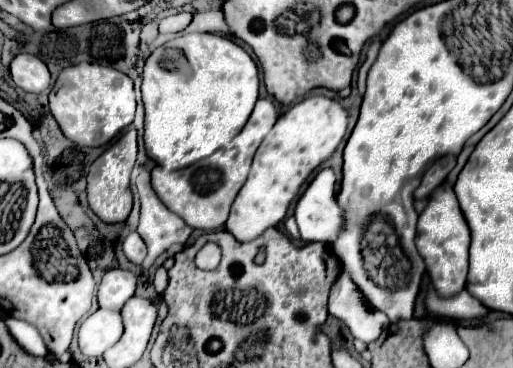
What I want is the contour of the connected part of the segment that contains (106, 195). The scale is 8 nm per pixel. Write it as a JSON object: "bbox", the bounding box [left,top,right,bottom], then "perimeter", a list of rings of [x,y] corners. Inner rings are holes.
{"bbox":[86,129,136,223],"perimeter":[[[136,129],[126,131],[116,139],[92,165],[86,175],[88,179],[88,205],[104,223],[124,223],[132,211],[132,191],[130,191],[130,173],[136,161]]]}

